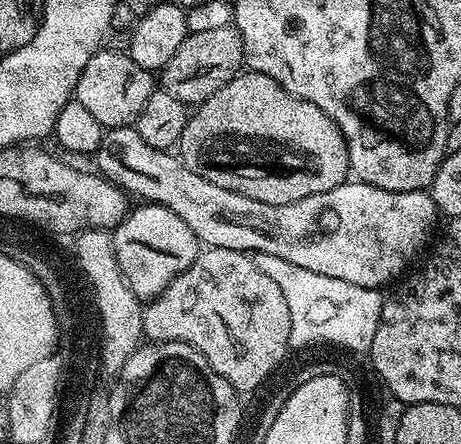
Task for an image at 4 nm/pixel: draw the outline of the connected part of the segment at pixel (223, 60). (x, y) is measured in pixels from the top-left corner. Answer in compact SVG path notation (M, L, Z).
M228 25L213 26L210 30L194 29L186 35L178 51L159 74L160 85L168 94L174 94L186 104L200 104L242 73L245 53L241 33L236 25Z

